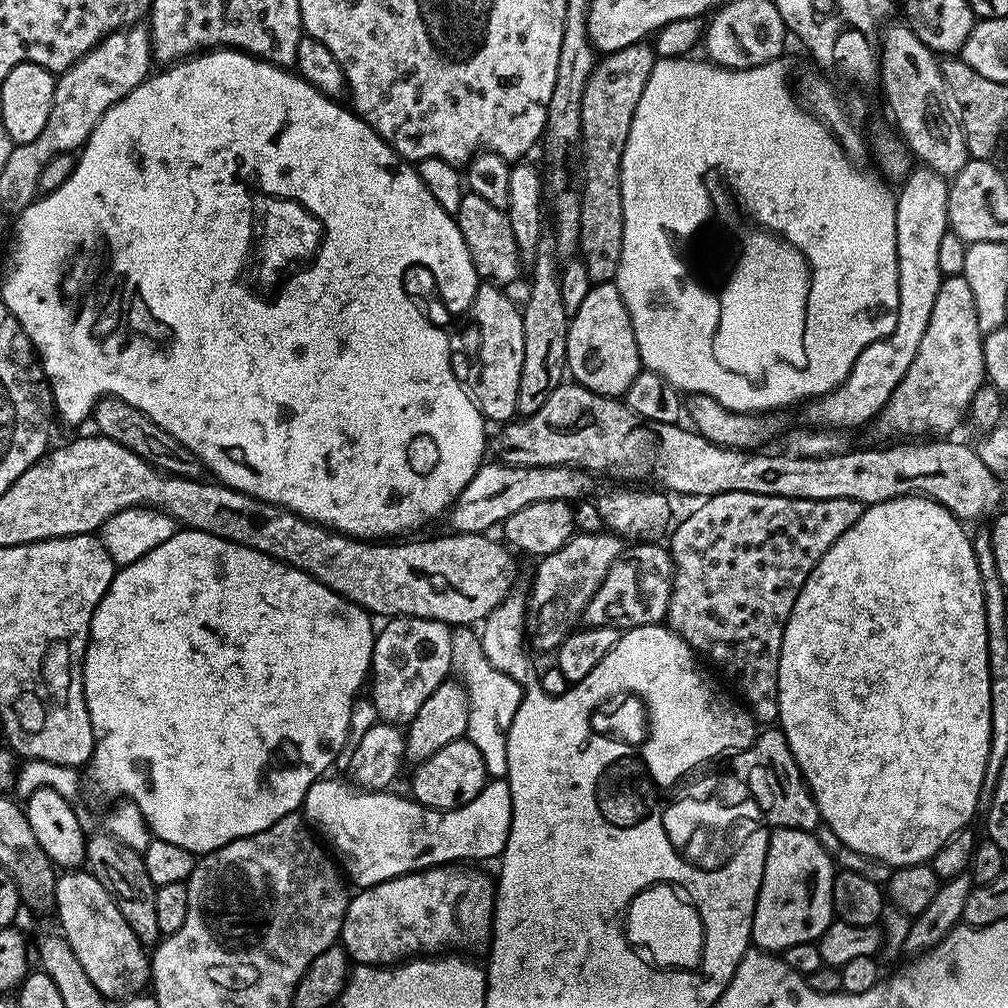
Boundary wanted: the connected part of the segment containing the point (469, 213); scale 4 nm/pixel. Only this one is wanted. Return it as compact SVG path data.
M465 191L462 206L458 206L454 219L466 242L466 250L470 250L472 261L476 264L476 275L481 281L509 286L519 278L522 269L520 251L518 242L514 240L514 230L510 230L505 209L490 206L486 198L478 198L478 194Z

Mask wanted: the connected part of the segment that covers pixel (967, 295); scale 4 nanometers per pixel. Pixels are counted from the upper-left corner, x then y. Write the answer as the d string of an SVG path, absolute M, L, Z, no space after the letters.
M963 275L944 276L921 346L878 415L881 430L892 436L888 438L900 438L906 432L948 434L951 428L958 427L960 419L965 419L971 409L974 394L986 383L983 345L969 282Z

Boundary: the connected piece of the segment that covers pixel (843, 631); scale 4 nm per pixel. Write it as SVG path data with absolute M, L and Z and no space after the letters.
M899 496L867 505L862 518L822 554L810 578L806 578L782 634L782 654L778 662L778 727L786 734L786 742L798 762L804 782L816 800L820 819L841 839L843 847L886 862L893 869L931 861L933 854L955 832L973 823L976 803L982 800L980 791L990 750L988 635L982 578L972 549L972 536L964 528L967 527L954 513L925 496Z

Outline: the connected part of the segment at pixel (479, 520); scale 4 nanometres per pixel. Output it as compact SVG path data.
M497 460L483 463L466 489L452 503L447 513L449 529L452 532L487 533L490 527L501 525L503 520L533 502L567 500L578 502L591 497L597 489L597 480L584 469L568 465L558 467L514 467Z

